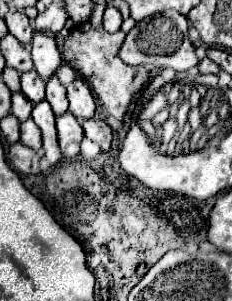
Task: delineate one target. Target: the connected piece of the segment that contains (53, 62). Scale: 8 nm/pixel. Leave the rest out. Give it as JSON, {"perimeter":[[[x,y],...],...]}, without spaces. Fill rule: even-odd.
{"perimeter":[[[33,34],[33,42],[31,42],[31,56],[33,56],[33,64],[35,70],[39,72],[39,76],[47,82],[47,78],[51,78],[57,68],[63,64],[63,58],[57,50],[57,44],[51,36],[47,34]]]}

